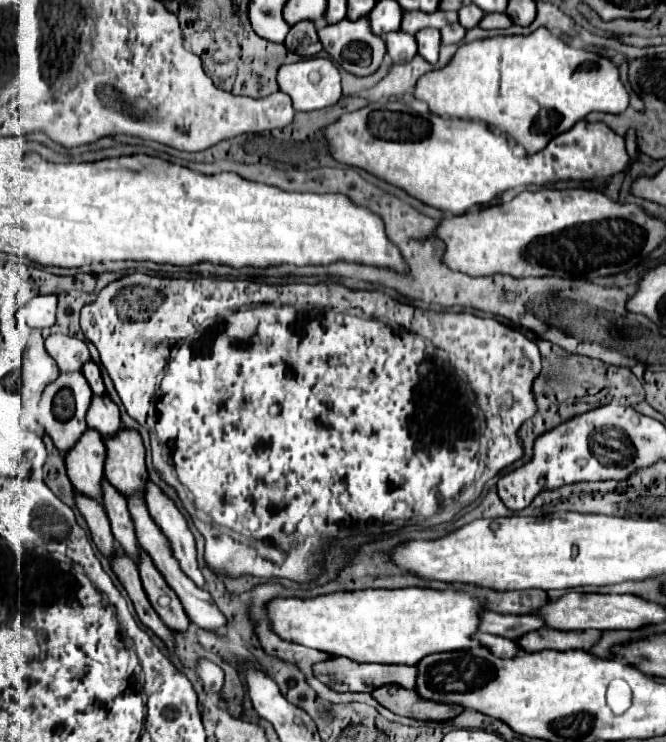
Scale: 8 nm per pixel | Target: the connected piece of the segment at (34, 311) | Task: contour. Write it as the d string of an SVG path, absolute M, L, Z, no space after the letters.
M35 296L27 306L25 306L25 318L31 328L43 330L51 328L57 320L57 296Z

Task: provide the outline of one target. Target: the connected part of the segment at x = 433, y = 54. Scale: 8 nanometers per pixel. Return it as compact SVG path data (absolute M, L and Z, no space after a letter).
M425 28L425 30L419 30L415 34L415 38L417 38L419 54L427 62L437 64L437 60L439 60L439 48L441 48L441 32L435 30L435 28Z

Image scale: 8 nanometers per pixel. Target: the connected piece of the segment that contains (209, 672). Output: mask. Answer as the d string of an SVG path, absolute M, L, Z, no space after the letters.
M199 660L199 666L197 666L197 674L199 678L203 680L203 688L207 694L217 694L223 686L223 670L209 662L209 660Z

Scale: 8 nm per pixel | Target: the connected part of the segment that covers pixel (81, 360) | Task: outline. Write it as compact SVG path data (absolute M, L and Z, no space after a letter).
M51 334L45 340L47 352L53 356L61 372L73 372L73 370L83 370L83 364L91 360L89 348L83 340L65 336L65 334Z

